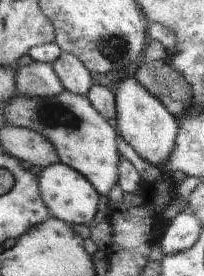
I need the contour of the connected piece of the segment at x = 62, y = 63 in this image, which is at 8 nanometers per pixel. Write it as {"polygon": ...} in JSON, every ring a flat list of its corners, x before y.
{"polygon":[[61,52,52,68,63,87,74,94,87,96,95,85,89,70,73,54]]}

